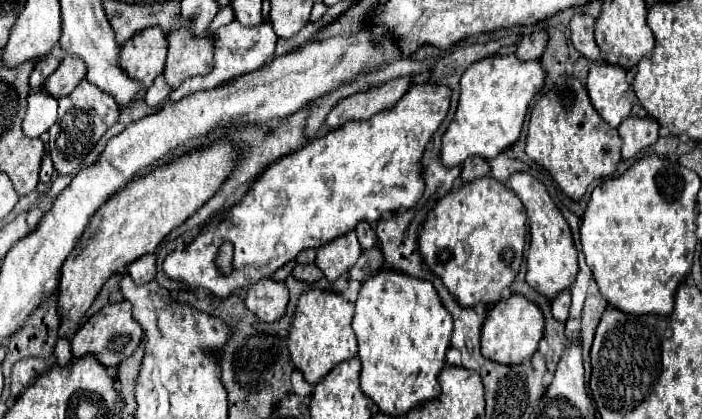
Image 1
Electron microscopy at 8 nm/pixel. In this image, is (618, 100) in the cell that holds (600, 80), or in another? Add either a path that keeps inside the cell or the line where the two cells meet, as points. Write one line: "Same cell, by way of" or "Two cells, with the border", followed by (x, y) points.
Same cell, by way of (610, 91)

